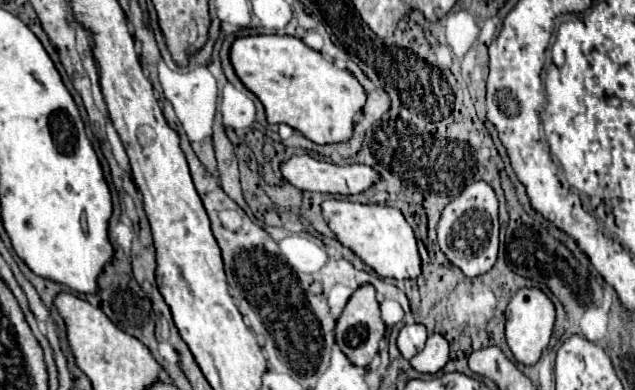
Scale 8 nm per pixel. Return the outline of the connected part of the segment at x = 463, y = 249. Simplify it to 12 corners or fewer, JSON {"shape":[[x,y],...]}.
{"shape":[[468,185],[438,221],[438,245],[466,277],[498,255],[498,199]]}

